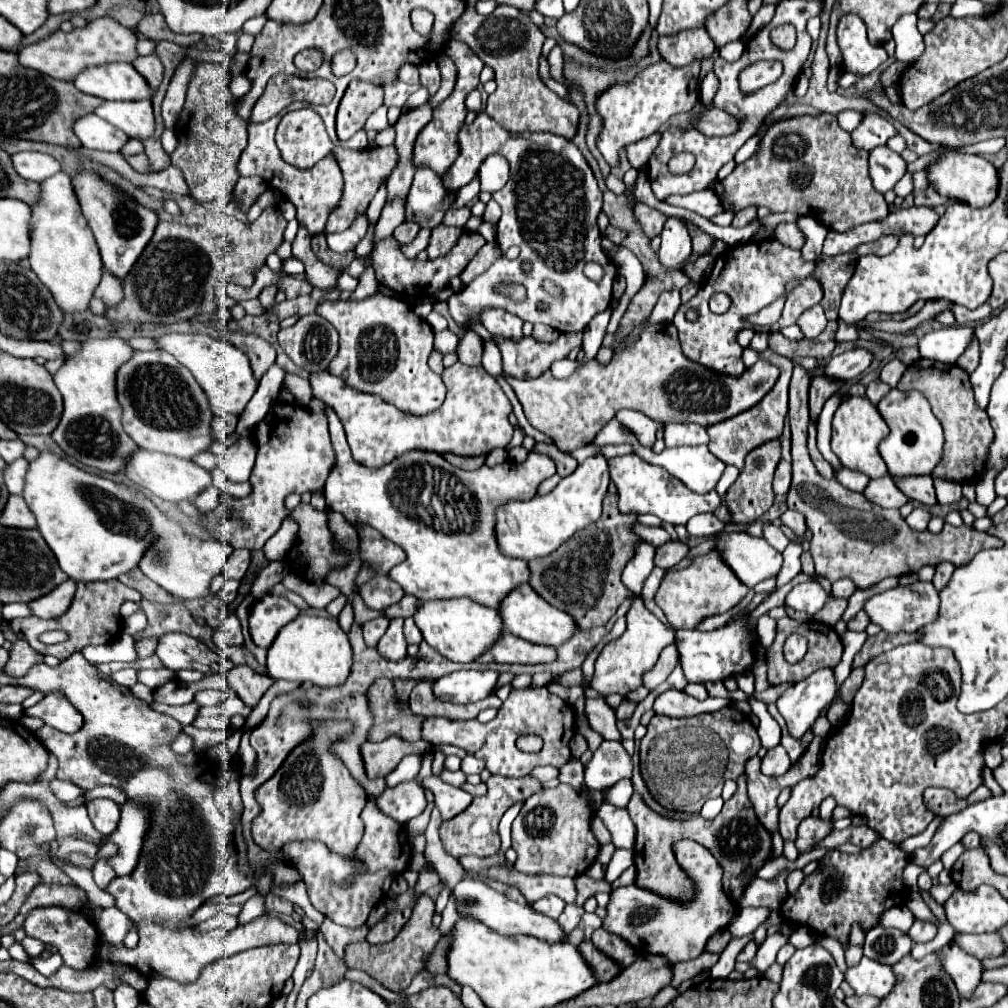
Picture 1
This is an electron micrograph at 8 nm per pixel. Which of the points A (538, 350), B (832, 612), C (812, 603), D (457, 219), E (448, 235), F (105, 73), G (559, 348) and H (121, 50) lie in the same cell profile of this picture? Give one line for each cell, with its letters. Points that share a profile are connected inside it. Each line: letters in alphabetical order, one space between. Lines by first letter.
A G
B
C
D
E
F
H

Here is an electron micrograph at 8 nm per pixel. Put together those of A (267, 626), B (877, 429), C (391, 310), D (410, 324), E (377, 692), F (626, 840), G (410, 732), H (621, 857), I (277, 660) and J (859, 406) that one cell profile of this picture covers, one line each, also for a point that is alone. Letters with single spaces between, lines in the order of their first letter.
A
B J
C D
E G
F
H
I

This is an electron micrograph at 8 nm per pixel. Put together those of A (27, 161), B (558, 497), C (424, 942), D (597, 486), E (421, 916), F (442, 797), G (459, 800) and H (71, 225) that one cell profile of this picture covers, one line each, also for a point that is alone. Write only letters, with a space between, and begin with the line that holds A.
A
B D
C E
F G
H

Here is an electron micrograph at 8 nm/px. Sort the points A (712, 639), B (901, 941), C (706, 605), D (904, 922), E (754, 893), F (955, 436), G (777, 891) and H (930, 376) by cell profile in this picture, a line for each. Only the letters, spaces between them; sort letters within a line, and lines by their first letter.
A
B
C
D
E G
F H

